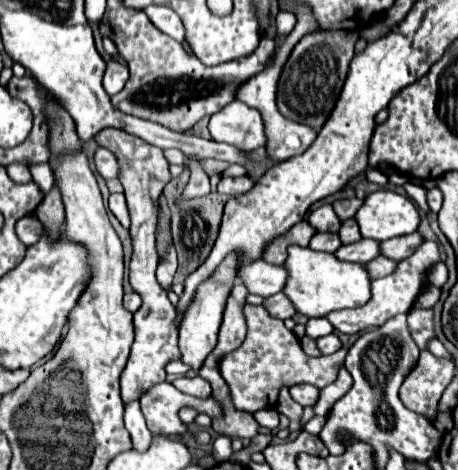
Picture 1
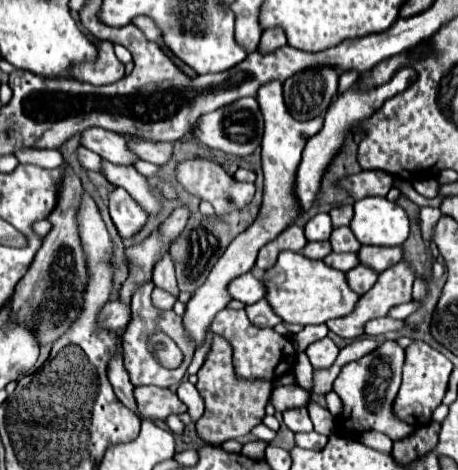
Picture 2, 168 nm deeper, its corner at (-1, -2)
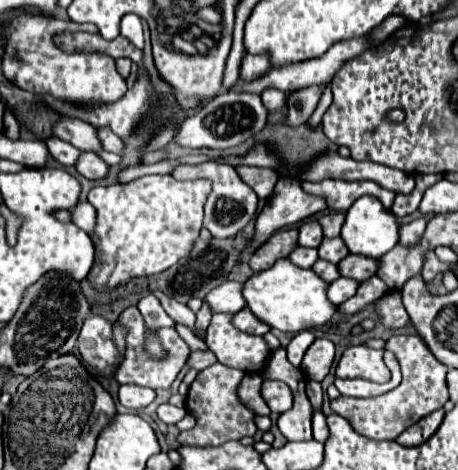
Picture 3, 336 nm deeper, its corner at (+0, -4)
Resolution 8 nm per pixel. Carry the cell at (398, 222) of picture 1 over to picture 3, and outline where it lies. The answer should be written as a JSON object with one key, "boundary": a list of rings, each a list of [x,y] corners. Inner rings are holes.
{"boundary":[[[363,196],[345,212],[345,224],[341,228],[341,238],[347,244],[351,254],[361,254],[367,258],[381,258],[385,252],[389,252],[397,240],[399,240],[399,224],[393,212],[385,210],[381,202],[373,196]]]}

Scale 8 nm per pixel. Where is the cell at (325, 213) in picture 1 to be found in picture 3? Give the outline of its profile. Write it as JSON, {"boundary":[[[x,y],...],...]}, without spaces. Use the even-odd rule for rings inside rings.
{"boundary":[[[315,220],[301,224],[301,228],[299,228],[299,246],[317,248],[321,244],[321,240],[323,240],[323,232],[321,232],[321,226]]]}

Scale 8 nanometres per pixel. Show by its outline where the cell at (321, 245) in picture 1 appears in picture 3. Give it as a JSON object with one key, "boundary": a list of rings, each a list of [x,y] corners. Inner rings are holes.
{"boundary":[[[297,246],[287,258],[289,258],[293,264],[297,264],[299,268],[311,268],[311,266],[315,264],[315,260],[317,260],[317,250]]]}

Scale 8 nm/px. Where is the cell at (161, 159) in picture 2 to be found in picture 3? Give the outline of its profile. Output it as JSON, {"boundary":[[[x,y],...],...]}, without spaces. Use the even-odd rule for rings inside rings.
{"boundary":[[[97,128],[97,136],[101,140],[101,146],[107,150],[107,152],[115,152],[115,154],[121,154],[123,152],[123,142],[117,134],[109,132],[109,128]]]}

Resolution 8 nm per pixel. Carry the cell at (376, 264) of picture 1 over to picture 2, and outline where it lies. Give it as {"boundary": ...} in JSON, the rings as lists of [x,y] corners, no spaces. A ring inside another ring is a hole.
{"boundary":[[[358,264],[350,272],[346,272],[346,280],[348,280],[348,286],[356,294],[362,296],[362,294],[366,294],[370,290],[370,286],[374,286],[374,282],[378,280],[378,272],[376,270],[370,270],[370,266]]]}

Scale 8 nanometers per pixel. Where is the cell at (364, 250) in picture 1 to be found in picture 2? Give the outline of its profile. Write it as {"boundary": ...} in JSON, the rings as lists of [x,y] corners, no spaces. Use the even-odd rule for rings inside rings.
{"boundary":[[[330,252],[330,254],[324,258],[324,262],[326,262],[328,266],[332,266],[332,268],[338,268],[338,270],[342,270],[342,272],[348,272],[348,270],[352,270],[354,266],[358,266],[358,254],[356,254],[356,252],[350,252],[350,254],[334,254],[334,252]]]}

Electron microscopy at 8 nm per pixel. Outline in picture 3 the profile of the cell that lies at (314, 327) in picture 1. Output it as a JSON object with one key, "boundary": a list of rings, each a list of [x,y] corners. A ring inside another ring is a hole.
{"boundary":[[[305,330],[305,332],[299,332],[299,334],[289,342],[289,346],[285,348],[285,350],[287,350],[287,360],[289,360],[295,368],[301,366],[301,358],[303,358],[305,350],[311,346],[313,340],[315,340],[313,332]]]}

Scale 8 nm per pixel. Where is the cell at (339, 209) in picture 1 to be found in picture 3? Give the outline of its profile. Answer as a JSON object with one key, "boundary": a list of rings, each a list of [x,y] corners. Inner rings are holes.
{"boundary":[[[333,212],[333,214],[325,214],[325,216],[321,216],[317,222],[321,224],[321,228],[323,228],[323,236],[325,236],[325,238],[335,238],[335,236],[339,236],[339,232],[341,232],[343,220],[345,220],[345,214],[341,214],[341,212]]]}

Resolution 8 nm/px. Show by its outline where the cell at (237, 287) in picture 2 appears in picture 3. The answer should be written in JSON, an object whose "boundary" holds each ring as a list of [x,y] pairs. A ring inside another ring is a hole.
{"boundary":[[[227,280],[227,282],[223,282],[221,286],[217,286],[209,292],[205,296],[205,302],[209,304],[213,314],[217,314],[217,312],[235,314],[241,308],[245,308],[245,298],[241,294],[241,288],[243,288],[243,284]]]}

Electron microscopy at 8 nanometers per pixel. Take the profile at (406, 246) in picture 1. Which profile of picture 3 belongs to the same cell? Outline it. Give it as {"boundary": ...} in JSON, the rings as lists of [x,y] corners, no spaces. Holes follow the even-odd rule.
{"boundary":[[[355,254],[345,256],[345,258],[337,264],[341,276],[353,278],[353,280],[357,280],[357,282],[363,282],[363,280],[367,280],[369,276],[373,276],[373,274],[377,272],[377,266],[379,266],[377,260],[365,258],[365,256],[355,256]]]}

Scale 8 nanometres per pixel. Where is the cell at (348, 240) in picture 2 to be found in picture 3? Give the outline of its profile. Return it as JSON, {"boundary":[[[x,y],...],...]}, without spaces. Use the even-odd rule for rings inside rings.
{"boundary":[[[325,238],[325,240],[319,244],[317,252],[319,252],[319,258],[321,258],[321,260],[333,262],[333,264],[337,264],[339,260],[343,260],[343,258],[349,254],[349,250],[345,248],[345,242],[343,242],[341,238]]]}

